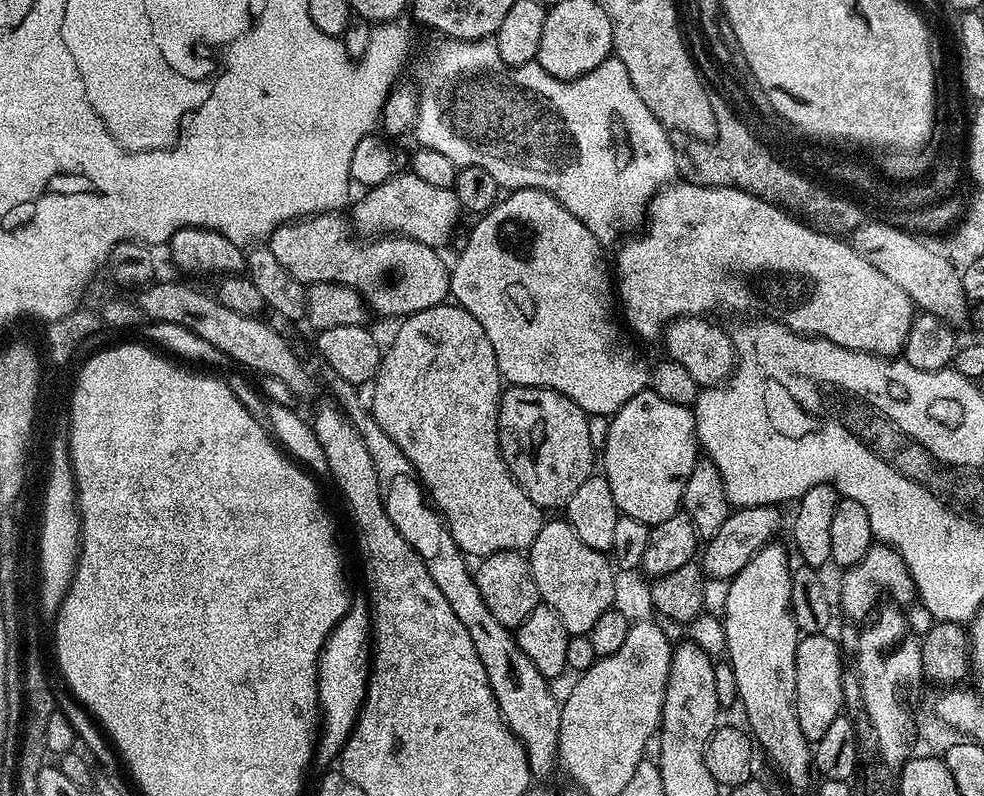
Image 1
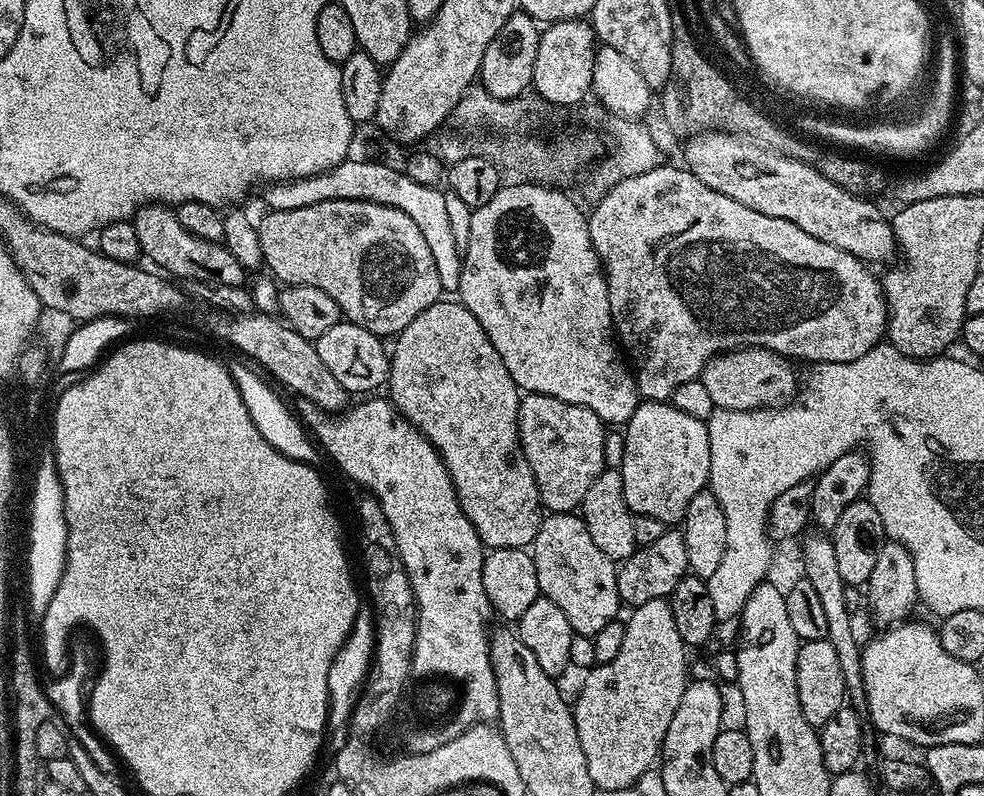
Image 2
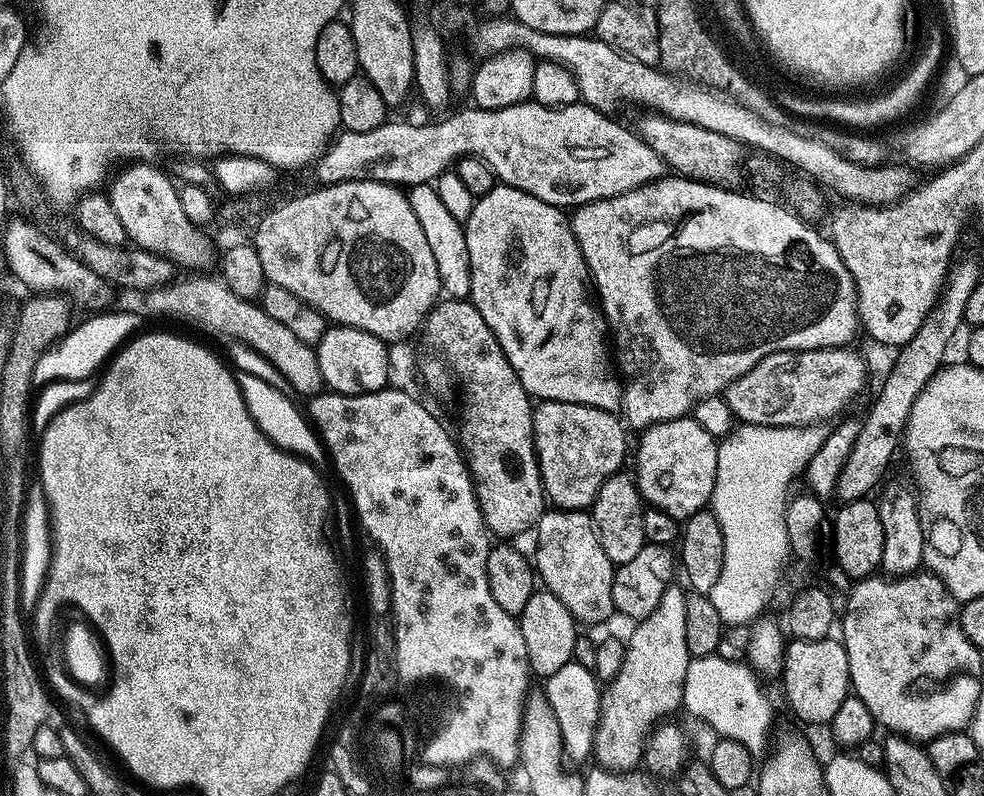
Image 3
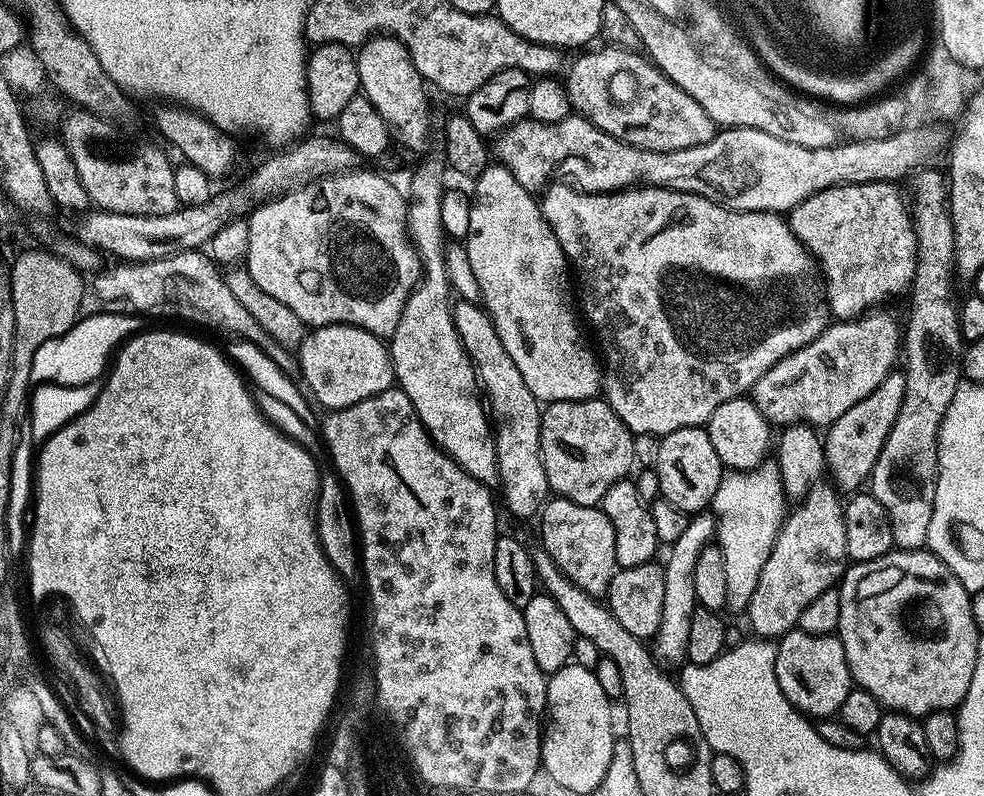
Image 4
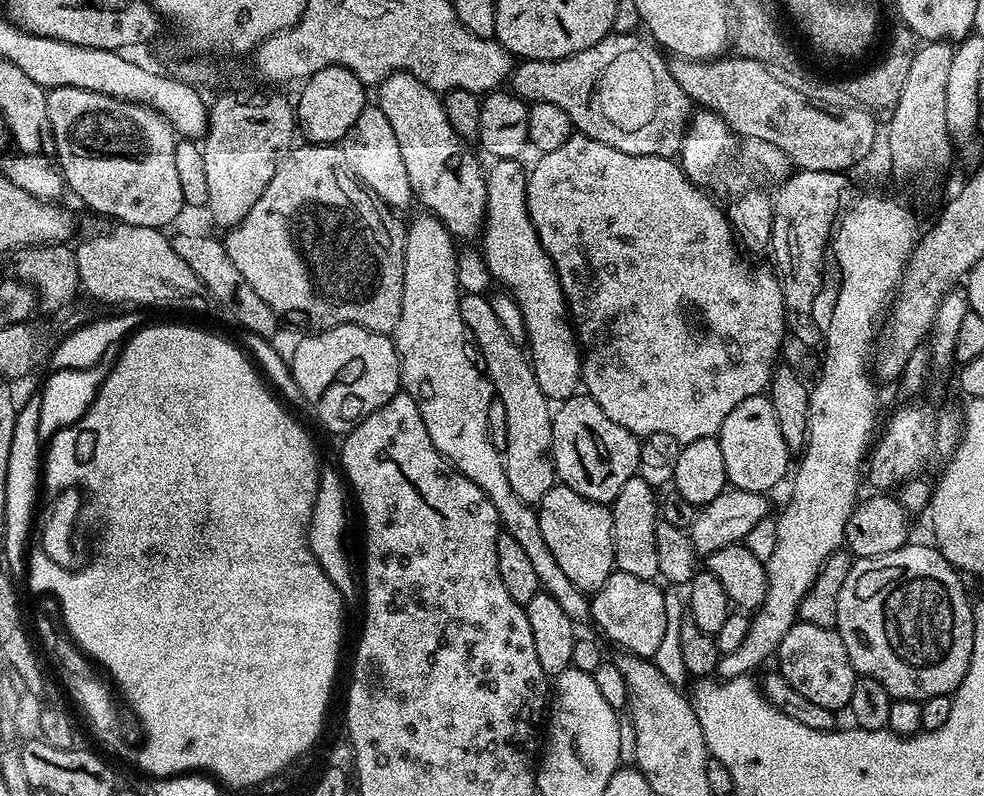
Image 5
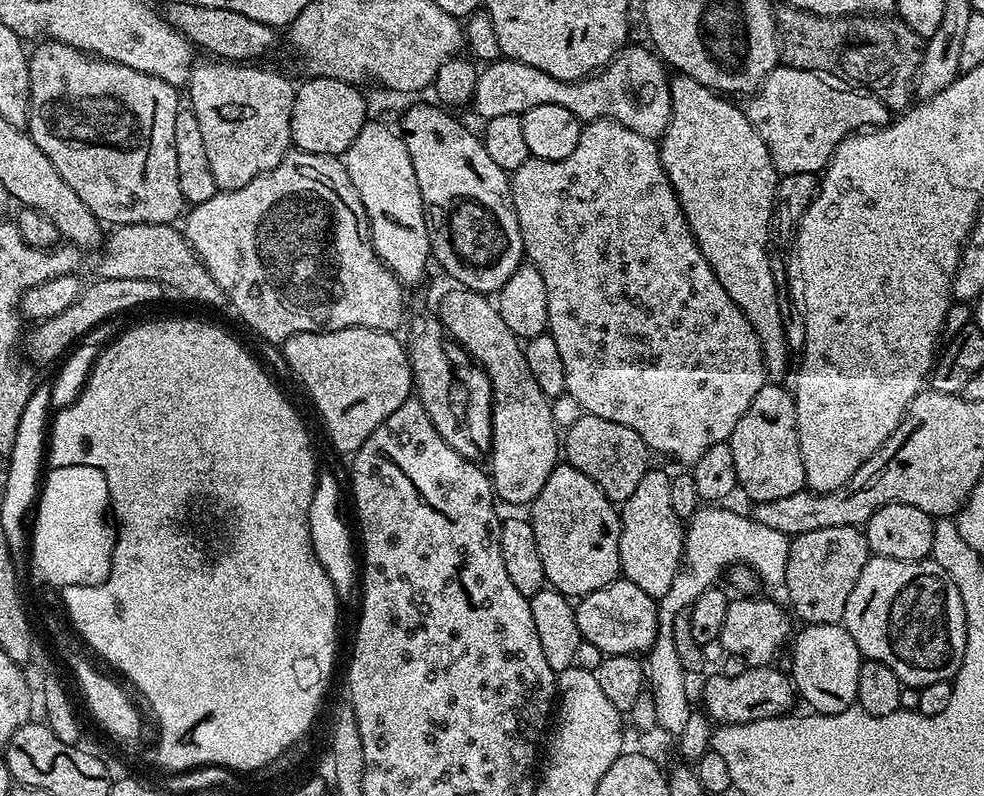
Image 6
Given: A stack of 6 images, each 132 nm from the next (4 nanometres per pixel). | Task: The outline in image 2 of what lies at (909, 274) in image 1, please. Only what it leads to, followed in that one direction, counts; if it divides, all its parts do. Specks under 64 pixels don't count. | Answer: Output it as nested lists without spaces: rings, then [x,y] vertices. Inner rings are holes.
[[[701,132],[689,136],[683,146],[683,167],[692,172],[698,182],[706,182],[710,190],[718,190],[718,194],[726,194],[726,198],[734,198],[734,202],[742,202],[742,206],[750,206],[750,210],[758,210],[758,214],[794,222],[794,226],[798,226],[798,230],[806,230],[810,238],[830,242],[830,246],[838,246],[838,250],[846,250],[869,265],[877,266],[876,264],[890,259],[892,255],[897,255],[898,245],[896,235],[892,233],[891,223],[886,216],[884,220],[883,214],[872,205],[874,203],[871,199],[850,194],[828,178],[816,176],[815,172],[804,168],[798,160],[781,158],[758,141],[733,132]]]

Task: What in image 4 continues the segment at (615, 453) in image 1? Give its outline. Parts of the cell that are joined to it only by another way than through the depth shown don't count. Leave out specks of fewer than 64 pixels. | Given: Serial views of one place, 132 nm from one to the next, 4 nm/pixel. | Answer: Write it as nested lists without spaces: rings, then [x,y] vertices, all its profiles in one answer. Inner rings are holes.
[[[707,427],[674,430],[670,434],[659,437],[658,444],[660,449],[656,452],[656,476],[660,479],[659,495],[663,499],[674,502],[674,506],[678,506],[683,512],[695,514],[705,511],[711,505],[714,494],[718,490],[720,477],[726,472],[718,458],[718,453],[714,451],[714,445],[710,443]]]

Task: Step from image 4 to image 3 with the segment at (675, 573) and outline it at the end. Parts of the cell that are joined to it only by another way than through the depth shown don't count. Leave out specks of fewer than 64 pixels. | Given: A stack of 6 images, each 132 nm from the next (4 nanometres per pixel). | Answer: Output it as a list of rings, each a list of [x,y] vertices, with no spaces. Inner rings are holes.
[[[669,584],[666,594],[658,602],[658,610],[650,618],[639,621],[636,628],[626,636],[622,670],[618,670],[615,679],[609,681],[600,698],[600,721],[596,727],[596,746],[594,760],[599,767],[611,770],[632,770],[641,763],[644,754],[644,742],[650,727],[670,712],[678,709],[684,702],[684,683],[688,669],[689,654],[686,650],[686,602],[689,593],[678,586]]]

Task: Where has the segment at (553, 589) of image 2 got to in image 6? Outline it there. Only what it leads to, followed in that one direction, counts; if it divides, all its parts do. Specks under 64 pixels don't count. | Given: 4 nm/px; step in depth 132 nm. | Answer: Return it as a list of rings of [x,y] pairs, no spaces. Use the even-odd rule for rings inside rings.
[[[567,462],[557,463],[555,470],[546,478],[546,486],[530,505],[530,519],[534,539],[538,542],[538,554],[542,554],[544,579],[551,587],[569,598],[585,596],[612,583],[621,575],[620,570],[620,513],[617,505],[609,500],[594,481],[586,478],[582,470]]]

